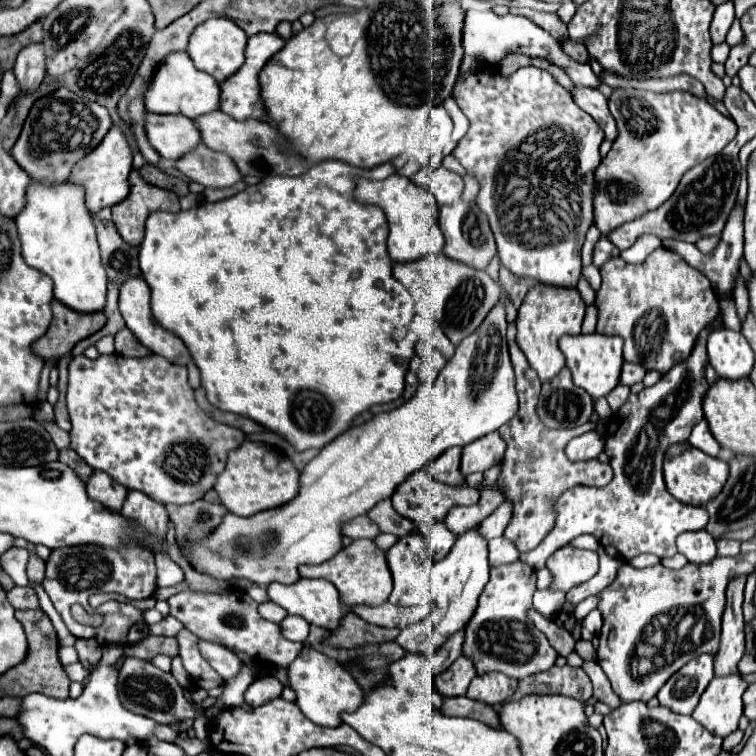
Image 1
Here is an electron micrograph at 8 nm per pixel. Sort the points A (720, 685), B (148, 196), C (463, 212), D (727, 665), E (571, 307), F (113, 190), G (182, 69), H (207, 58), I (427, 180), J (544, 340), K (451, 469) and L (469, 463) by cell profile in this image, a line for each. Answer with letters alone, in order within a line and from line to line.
A
B
C
D
E J
F
G
H
I
K
L

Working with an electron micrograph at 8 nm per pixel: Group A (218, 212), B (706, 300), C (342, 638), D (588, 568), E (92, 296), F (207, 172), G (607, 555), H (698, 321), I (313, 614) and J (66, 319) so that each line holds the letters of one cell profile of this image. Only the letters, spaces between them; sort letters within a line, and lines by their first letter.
A
B H
C
D
E
F
G
I
J

